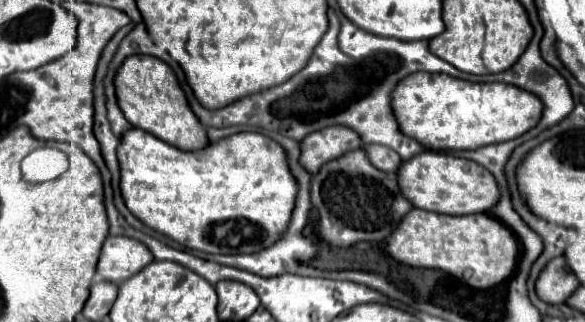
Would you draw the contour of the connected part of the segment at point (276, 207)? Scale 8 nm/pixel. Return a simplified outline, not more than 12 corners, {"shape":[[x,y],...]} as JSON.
{"shape":[[239,132],[183,152],[123,134],[121,194],[185,248],[251,254],[289,228],[287,152]]}

